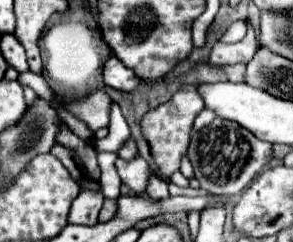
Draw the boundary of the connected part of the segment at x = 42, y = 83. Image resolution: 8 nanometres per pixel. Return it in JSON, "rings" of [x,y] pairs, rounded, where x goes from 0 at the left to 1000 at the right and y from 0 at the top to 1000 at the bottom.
{"rings":[[[96,289],[75,306],[65,306],[61,331],[72,347],[92,351],[113,368],[130,397],[171,409],[171,393],[177,393],[177,384],[171,384],[171,360],[143,310],[119,306]]]}

